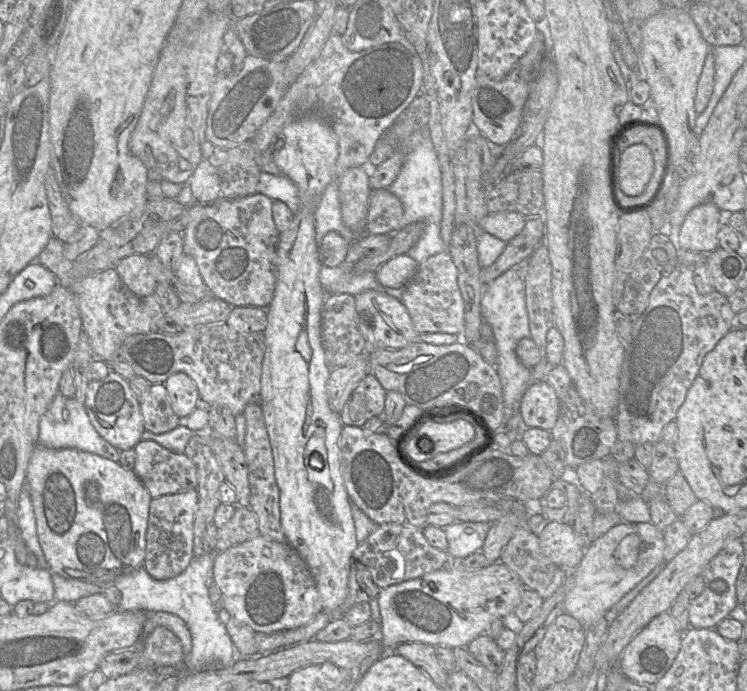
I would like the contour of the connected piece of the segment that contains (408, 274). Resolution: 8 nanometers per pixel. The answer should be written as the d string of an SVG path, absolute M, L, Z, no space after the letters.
M402 254L384 264L376 272L376 278L384 287L402 289L413 278L418 266L418 262Z

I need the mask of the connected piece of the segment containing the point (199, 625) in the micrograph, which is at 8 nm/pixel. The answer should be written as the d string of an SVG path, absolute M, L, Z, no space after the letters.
M215 551L193 557L188 567L178 576L168 580L155 580L141 567L117 578L112 585L120 591L119 611L165 612L182 619L187 625L192 649L184 660L186 672L202 672L227 668L238 659L236 648L227 632L226 625L215 612L209 599L209 585L214 582L213 565Z

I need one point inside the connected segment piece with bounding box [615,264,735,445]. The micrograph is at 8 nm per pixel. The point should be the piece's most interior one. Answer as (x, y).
(669, 341)

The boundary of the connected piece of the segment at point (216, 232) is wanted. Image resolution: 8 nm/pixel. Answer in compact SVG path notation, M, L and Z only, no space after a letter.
M263 194L237 199L220 198L208 204L191 204L189 222L182 232L184 254L192 256L212 296L232 307L267 309L277 281L280 232L273 220L273 201Z

